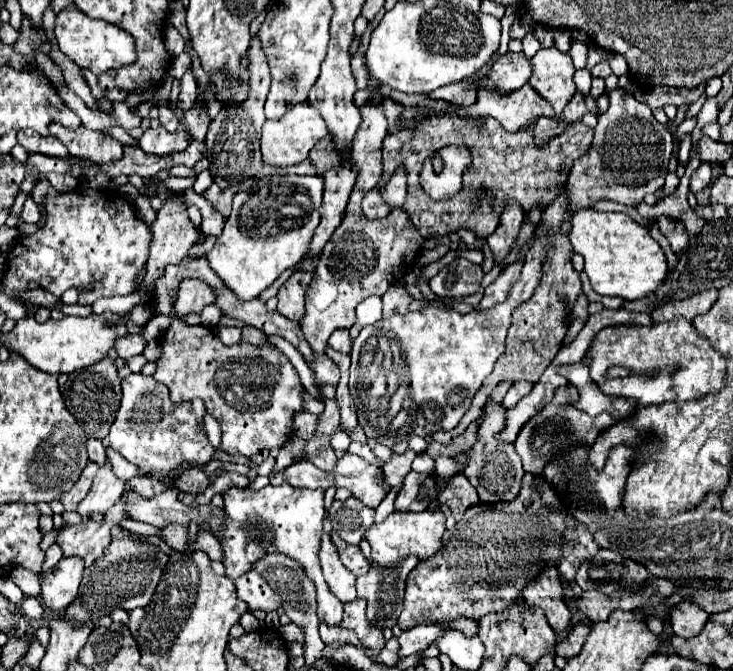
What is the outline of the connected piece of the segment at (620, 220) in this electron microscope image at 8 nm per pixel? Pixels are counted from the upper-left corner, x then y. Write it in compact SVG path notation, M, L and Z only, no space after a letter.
M577 210L571 224L569 240L573 250L585 258L585 272L597 294L637 300L649 296L665 280L667 260L661 246L651 238L647 228L633 222L627 214Z

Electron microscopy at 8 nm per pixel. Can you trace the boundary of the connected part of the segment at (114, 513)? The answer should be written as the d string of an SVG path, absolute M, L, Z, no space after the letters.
M119 500L113 510L105 512L103 522L93 528L93 522L83 522L79 526L63 526L57 536L57 544L63 548L63 556L79 556L85 560L85 566L91 566L111 542L111 528L125 520L123 502Z

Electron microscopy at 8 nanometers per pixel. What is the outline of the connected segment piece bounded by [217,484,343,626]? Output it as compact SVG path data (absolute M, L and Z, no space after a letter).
M267 484L261 490L249 490L249 488L237 488L237 486L229 486L223 492L223 526L225 530L221 532L219 542L221 542L221 550L225 554L223 558L223 566L225 566L225 576L231 580L237 580L239 576L247 574L253 568L253 562L257 562L257 558L265 556L267 552L279 552L285 554L289 558L293 558L295 562L299 562L305 570L305 574L309 574L315 590L317 590L317 614L323 622L337 626L343 618L343 604L341 600L329 590L323 574L321 574L321 566L319 566L319 558L317 558L317 550L319 550L319 540L323 534L323 516L325 516L325 506L323 506L323 494L325 490L305 490L305 488L295 488L289 484L281 484L281 486L271 486Z

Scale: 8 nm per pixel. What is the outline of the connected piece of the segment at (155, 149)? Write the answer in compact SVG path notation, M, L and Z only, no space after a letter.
M147 128L143 132L143 136L139 138L139 148L149 152L149 154L173 154L173 152L181 152L185 150L185 146L189 146L189 136L187 132L183 132L181 128L177 132L167 132L165 128Z

